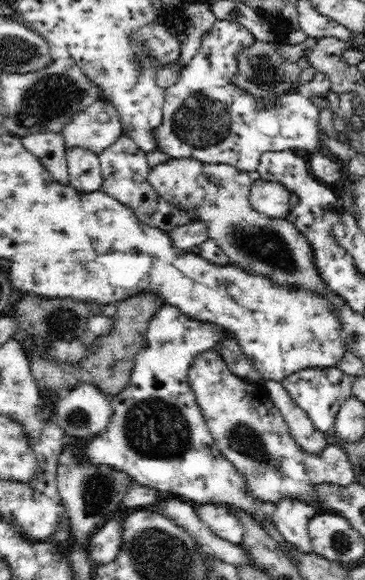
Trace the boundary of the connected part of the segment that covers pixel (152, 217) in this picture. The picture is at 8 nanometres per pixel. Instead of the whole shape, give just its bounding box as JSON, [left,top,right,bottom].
[99,134,191,233]

